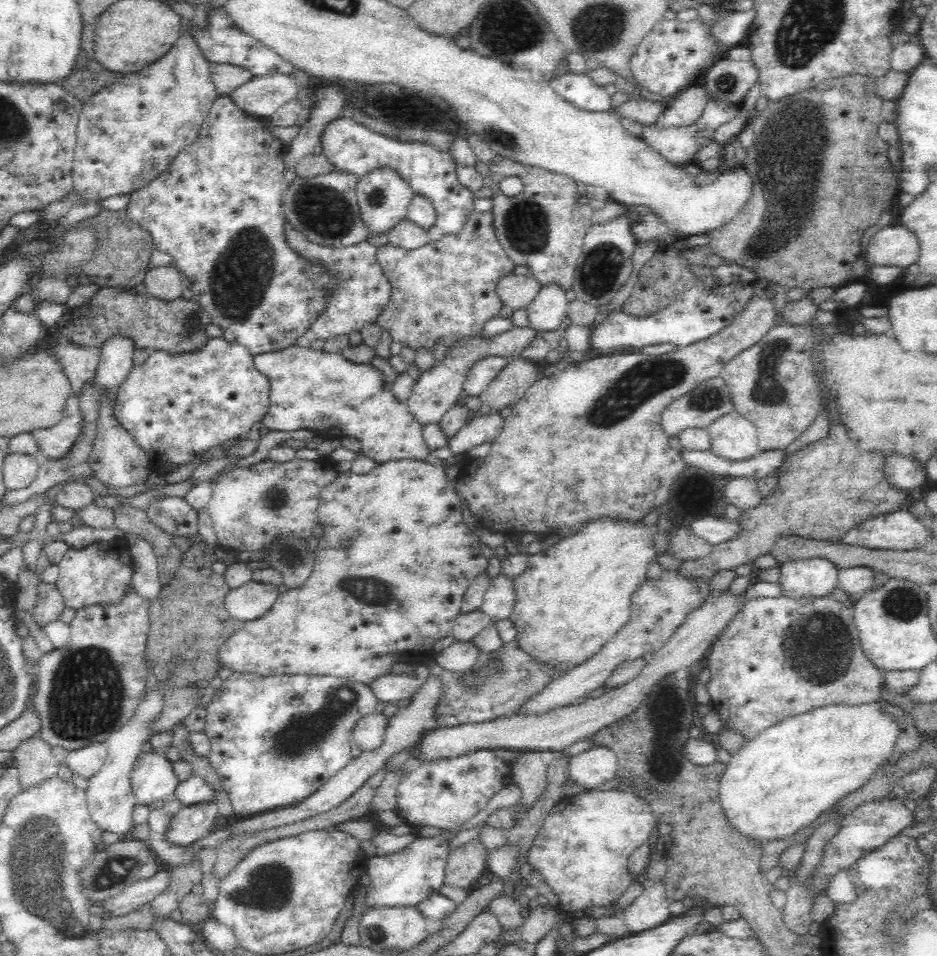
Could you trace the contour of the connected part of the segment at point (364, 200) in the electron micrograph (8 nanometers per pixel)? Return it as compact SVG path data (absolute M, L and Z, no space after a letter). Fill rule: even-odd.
M378 168L366 176L357 178L357 202L360 208L362 225L366 229L366 237L389 234L402 220L415 193L407 184L389 168Z

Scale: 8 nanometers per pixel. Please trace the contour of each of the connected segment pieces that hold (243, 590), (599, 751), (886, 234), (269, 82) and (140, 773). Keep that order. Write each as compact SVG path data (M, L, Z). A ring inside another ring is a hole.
M251 580L238 588L231 588L224 597L224 606L232 618L251 621L270 610L278 595L276 585Z
M598 746L590 748L568 761L569 780L584 790L600 788L613 780L617 773L618 759L612 750Z
M900 224L880 228L865 250L874 265L906 269L919 260L919 248L919 237L908 226Z
M272 73L256 75L230 95L242 111L250 115L269 117L280 106L296 98L298 90L300 86L290 73Z
M164 750L138 754L131 770L131 787L138 805L149 806L174 795L181 780L172 764Z

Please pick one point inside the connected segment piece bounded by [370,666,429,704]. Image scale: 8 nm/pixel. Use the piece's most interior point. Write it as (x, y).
(389, 688)

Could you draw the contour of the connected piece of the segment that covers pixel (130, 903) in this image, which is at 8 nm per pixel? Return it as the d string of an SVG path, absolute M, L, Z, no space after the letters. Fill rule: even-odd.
M157 871L150 878L138 878L125 886L120 892L109 896L102 902L101 908L108 916L122 916L136 910L141 904L151 900L165 890L169 872Z

